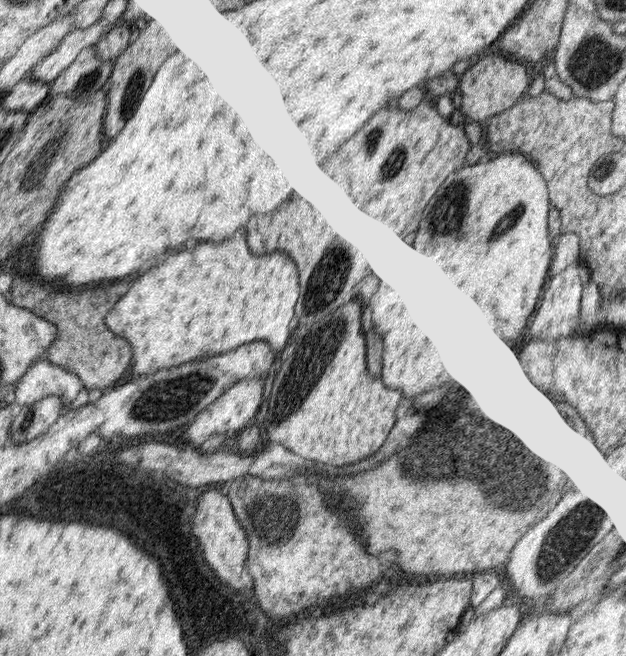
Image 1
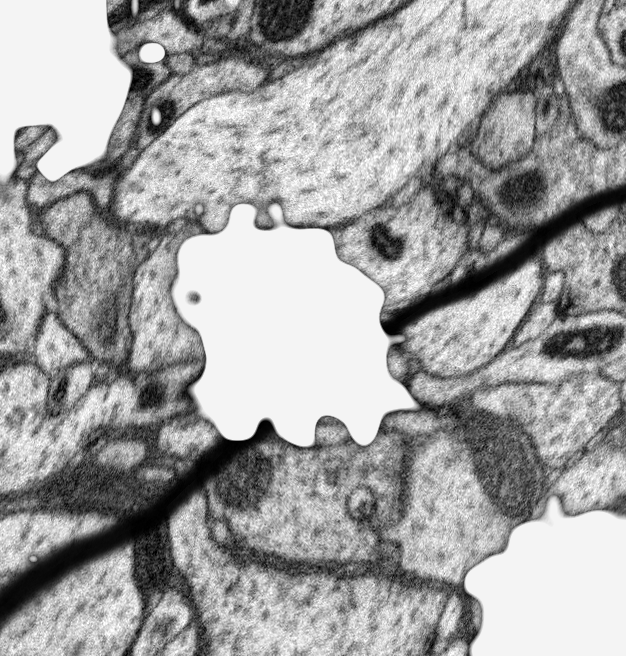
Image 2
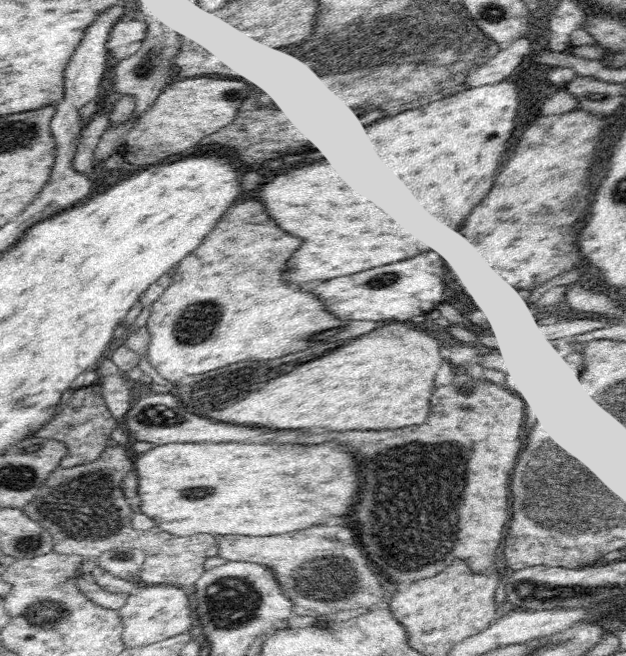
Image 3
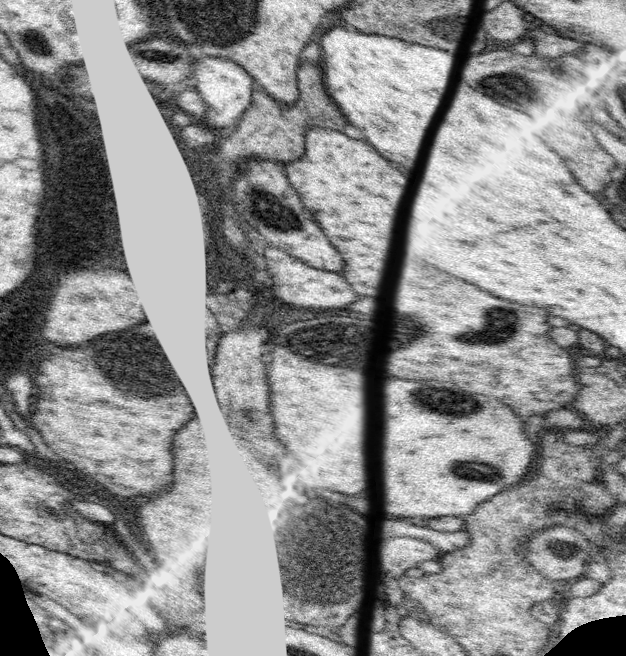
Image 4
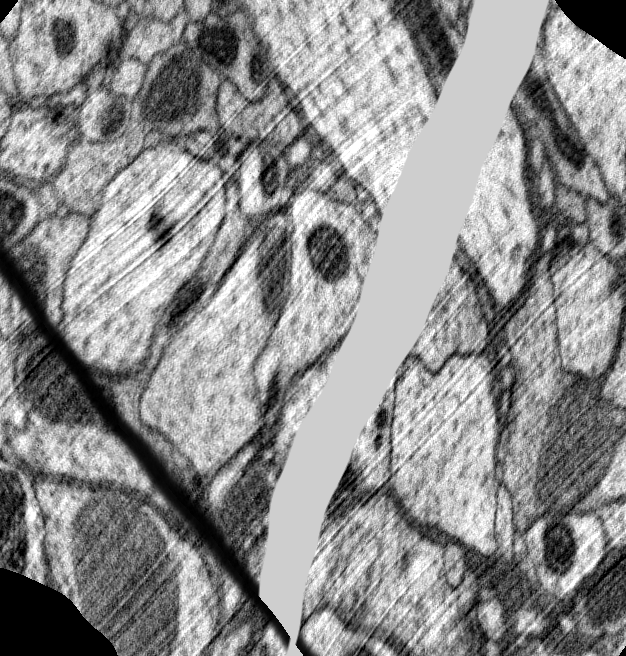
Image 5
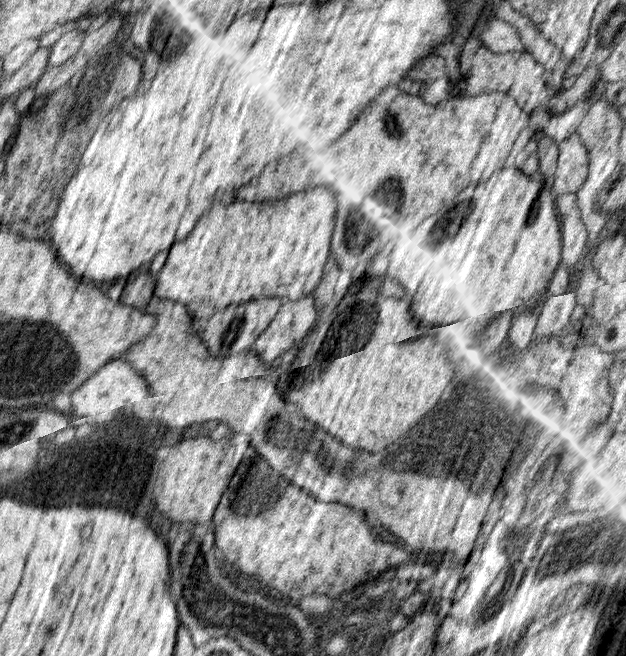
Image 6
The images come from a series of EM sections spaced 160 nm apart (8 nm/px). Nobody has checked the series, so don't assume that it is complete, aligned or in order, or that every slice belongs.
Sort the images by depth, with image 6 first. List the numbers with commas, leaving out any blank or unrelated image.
6, 4, 1, 2, 3, 5

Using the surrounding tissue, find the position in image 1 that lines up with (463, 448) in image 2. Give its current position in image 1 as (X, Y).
(460, 472)

